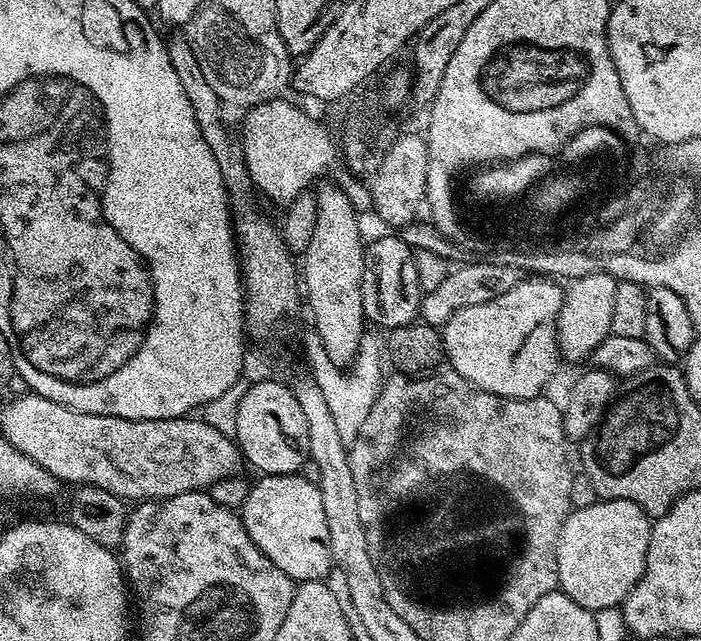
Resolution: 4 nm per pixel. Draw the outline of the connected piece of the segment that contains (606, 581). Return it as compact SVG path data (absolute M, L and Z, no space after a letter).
M597 499L594 506L573 508L560 531L556 547L558 562L559 591L566 593L578 606L593 614L601 614L607 608L623 605L624 599L632 593L632 587L642 578L648 547L652 537L653 521L634 502L629 500Z

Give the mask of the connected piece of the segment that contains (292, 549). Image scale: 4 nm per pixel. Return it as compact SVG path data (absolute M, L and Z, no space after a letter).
M299 474L286 476L259 477L257 484L253 483L248 490L248 497L244 507L239 509L238 515L243 520L250 538L294 582L306 580L324 580L333 571L332 551L330 550L330 530L326 530L326 510L322 510L322 494L317 485L311 484Z

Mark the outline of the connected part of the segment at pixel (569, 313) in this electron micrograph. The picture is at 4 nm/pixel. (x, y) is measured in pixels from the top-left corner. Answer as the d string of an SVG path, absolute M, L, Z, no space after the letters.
M603 271L586 274L564 288L562 310L558 310L556 319L556 339L565 361L587 361L590 353L611 333L610 318L614 311L614 290L617 283L613 276Z

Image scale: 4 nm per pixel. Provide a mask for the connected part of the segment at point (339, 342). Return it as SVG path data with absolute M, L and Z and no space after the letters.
M340 188L315 189L317 221L314 222L314 235L310 237L310 246L302 254L302 292L312 311L314 333L325 347L330 360L339 366L351 365L356 359L360 342L365 337L366 321L362 306L362 270L364 269L364 250L366 240L360 237L360 220L356 217L356 208L352 200Z

